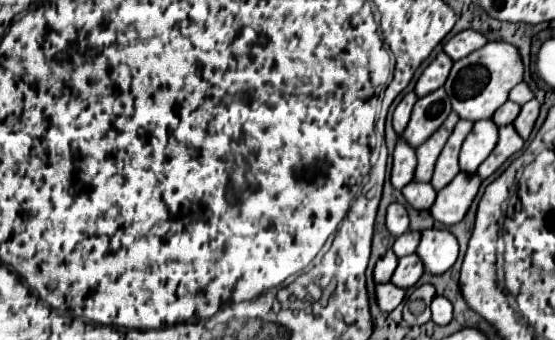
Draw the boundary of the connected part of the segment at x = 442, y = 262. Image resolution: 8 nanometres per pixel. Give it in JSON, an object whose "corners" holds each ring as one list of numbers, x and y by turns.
{"corners":[[427,229,421,233,417,255,423,259,425,271,433,275,445,273,449,267,453,267,457,253,459,253,457,239,447,229]]}

